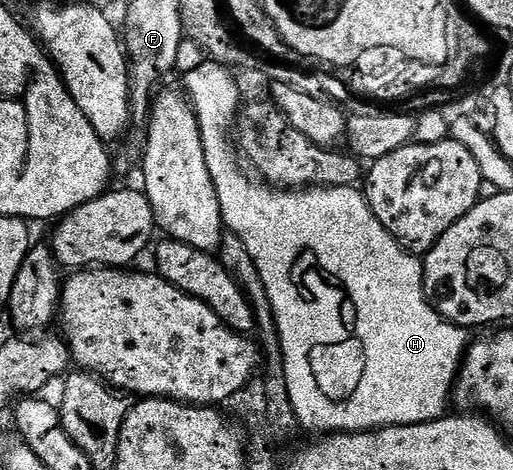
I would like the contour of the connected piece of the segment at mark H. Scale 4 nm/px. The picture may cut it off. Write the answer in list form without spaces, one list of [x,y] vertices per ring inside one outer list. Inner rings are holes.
[[[205,59],[201,63],[201,67],[182,74],[181,85],[192,107],[195,108],[197,123],[201,127],[201,147],[205,147],[205,164],[209,167],[213,187],[217,191],[217,199],[221,203],[223,224],[230,232],[237,235],[237,239],[241,239],[241,243],[245,243],[249,255],[253,255],[253,263],[257,263],[257,271],[261,271],[261,283],[265,283],[265,291],[269,295],[269,303],[273,307],[275,316],[275,326],[281,339],[283,370],[285,371],[285,383],[289,387],[289,399],[293,403],[293,411],[297,415],[300,426],[304,430],[312,429],[315,435],[330,435],[333,433],[370,433],[372,429],[387,429],[390,425],[416,425],[426,421],[439,420],[448,412],[449,402],[453,397],[455,379],[469,344],[468,330],[444,319],[427,302],[423,286],[422,260],[416,254],[399,248],[393,235],[389,235],[389,231],[385,231],[385,227],[381,227],[377,215],[373,215],[373,211],[369,207],[366,196],[358,188],[346,185],[345,187],[300,187],[290,190],[286,187],[268,187],[259,179],[250,181],[243,174],[242,167],[238,165],[241,157],[237,152],[236,142],[229,132],[237,116],[234,75],[236,74],[221,62]]]

